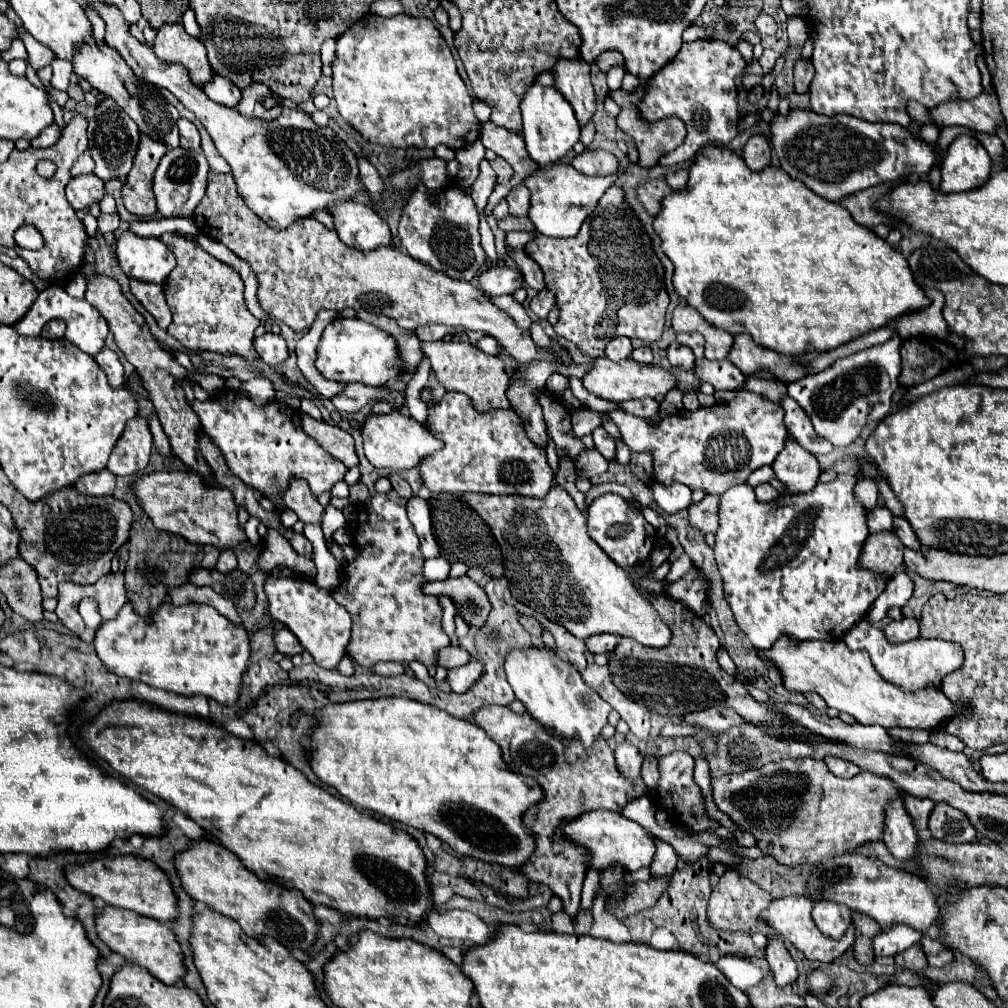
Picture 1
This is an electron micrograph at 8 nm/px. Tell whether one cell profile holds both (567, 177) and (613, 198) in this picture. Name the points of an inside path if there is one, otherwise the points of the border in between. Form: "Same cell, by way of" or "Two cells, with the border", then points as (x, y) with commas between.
Two cells, with the border (568, 238), (572, 238), (579, 233), (587, 216), (597, 207), (597, 202), (599, 202), (601, 196), (611, 186), (615, 185)

